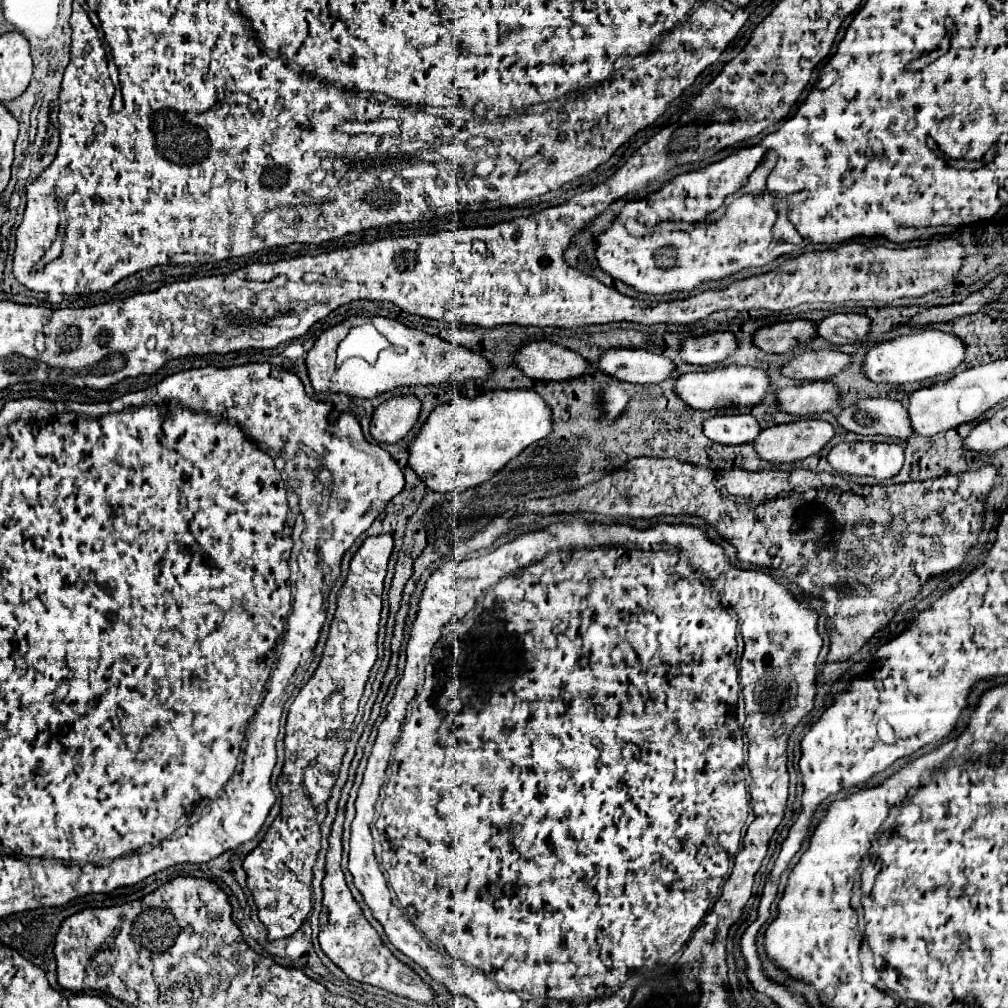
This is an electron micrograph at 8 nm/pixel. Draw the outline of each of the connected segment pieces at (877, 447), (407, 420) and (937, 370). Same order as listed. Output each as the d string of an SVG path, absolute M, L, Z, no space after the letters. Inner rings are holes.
M840 442L830 450L828 462L842 474L892 478L902 470L904 448L886 442Z
M414 394L392 396L374 408L370 422L370 434L378 442L394 444L400 442L416 424L420 412L420 400Z
M918 330L908 336L900 336L894 340L884 340L868 348L864 356L864 376L872 382L890 382L890 384L904 384L904 382L922 382L940 374L952 372L964 360L966 346L960 338L940 332L940 330Z

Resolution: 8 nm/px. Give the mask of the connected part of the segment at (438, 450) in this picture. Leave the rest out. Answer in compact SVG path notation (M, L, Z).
M488 390L476 398L452 398L446 404L436 406L418 436L408 446L408 464L420 476L420 480L434 492L464 492L474 488L498 470L502 470L512 458L516 458L526 446L546 438L552 432L552 410L534 390Z

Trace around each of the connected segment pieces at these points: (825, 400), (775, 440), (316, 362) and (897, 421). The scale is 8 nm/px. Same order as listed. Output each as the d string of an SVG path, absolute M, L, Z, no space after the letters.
M810 382L802 386L788 386L776 392L776 402L782 412L806 416L828 412L838 404L840 396L830 382Z
M806 418L792 424L780 424L760 430L754 448L760 454L760 458L768 462L796 462L812 454L818 454L824 448L824 444L832 440L832 436L832 424L816 418Z
M350 316L348 320L324 330L310 348L306 356L306 368L310 370L310 384L316 392L324 392L324 388L332 390L334 382L330 378L336 370L336 348L342 342L342 334L348 334L352 326L358 326L358 318L362 316Z
M864 400L852 404L836 416L838 424L854 434L862 436L892 436L892 438L910 438L912 426L908 412L898 400Z

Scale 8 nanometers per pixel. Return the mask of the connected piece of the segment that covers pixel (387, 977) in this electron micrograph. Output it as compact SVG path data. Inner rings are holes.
M368 724L364 728L364 734L360 736L358 740L358 748L356 748L356 756L350 764L350 776L348 776L348 782L344 784L342 788L342 796L340 796L340 802L338 802L338 814L332 822L332 832L330 832L330 846L328 846L328 852L326 852L326 874L324 874L324 880L322 880L322 888L324 888L324 902L322 902L322 914L320 914L320 948L324 950L324 954L340 968L346 972L346 976L350 976L352 980L358 980L358 982L364 982L364 984L370 984L370 986L378 986L378 988L384 988L392 994L398 994L398 996L406 996L406 998L412 998L416 1002L422 1002L422 1004L430 1004L434 1002L434 992L420 980L420 976L410 970L406 964L402 964L380 940L378 932L370 926L370 922L364 918L362 914L362 908L358 906L358 902L352 898L348 886L346 886L346 880L344 880L344 874L340 870L340 856L342 856L342 822L344 822L344 806L346 806L346 800L348 800L348 792L352 788L352 782L354 782L354 772L356 772L356 766L362 758L362 750L366 746L366 740L370 736L370 728L372 724Z

